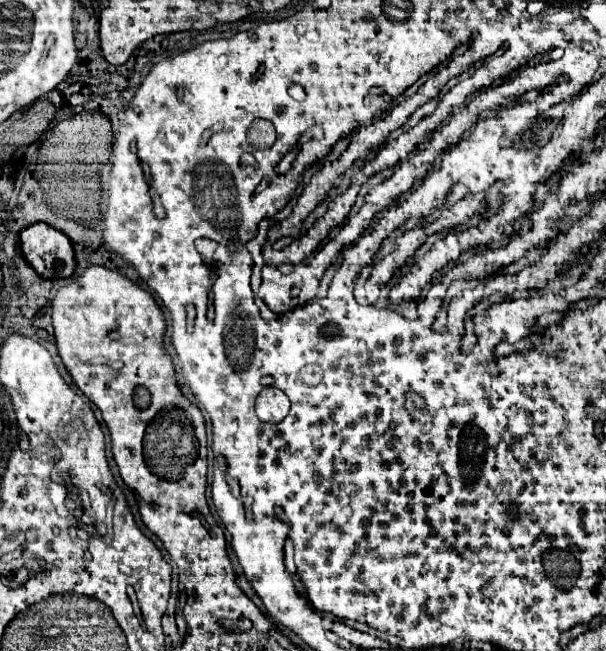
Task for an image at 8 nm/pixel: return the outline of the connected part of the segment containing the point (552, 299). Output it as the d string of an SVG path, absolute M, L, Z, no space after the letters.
M537 289L537 293L529 295L527 299L513 299L513 301L503 301L503 303L495 303L491 307L487 307L483 313L473 317L473 331L479 337L479 355L483 357L491 357L493 347L501 341L507 343L515 343L527 335L531 335L535 331L535 323L537 317L541 317L543 313L549 311L567 311L569 301L567 301L567 289L563 289L563 295L559 293L551 293L549 289Z

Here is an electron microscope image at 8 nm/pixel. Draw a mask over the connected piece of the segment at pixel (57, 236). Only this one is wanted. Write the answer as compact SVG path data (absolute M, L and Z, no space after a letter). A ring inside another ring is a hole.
M35 223L19 233L25 261L45 279L69 277L75 269L73 245L67 235L47 223Z

